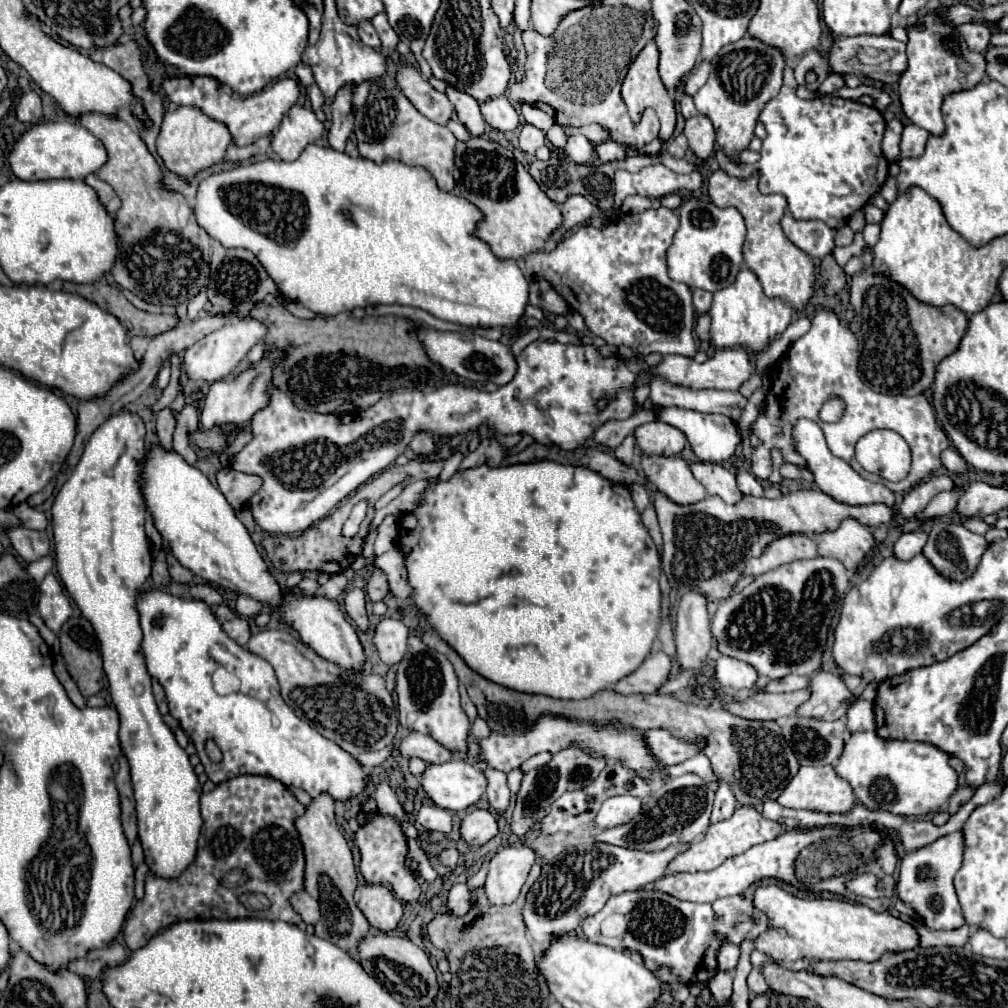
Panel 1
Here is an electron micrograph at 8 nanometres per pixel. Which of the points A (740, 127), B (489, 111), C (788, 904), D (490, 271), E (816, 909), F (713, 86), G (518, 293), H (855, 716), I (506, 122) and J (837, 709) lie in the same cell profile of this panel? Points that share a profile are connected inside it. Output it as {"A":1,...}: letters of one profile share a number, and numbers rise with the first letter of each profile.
{"A":1,"B":2,"C":3,"D":4,"E":3,"F":1,"G":4,"H":5,"I":2,"J":6}

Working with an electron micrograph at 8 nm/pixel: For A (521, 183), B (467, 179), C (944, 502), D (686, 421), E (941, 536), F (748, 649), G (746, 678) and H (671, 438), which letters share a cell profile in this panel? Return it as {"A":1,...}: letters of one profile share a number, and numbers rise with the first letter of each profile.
{"A":1,"B":1,"C":2,"D":3,"E":4,"F":5,"G":6,"H":7}

